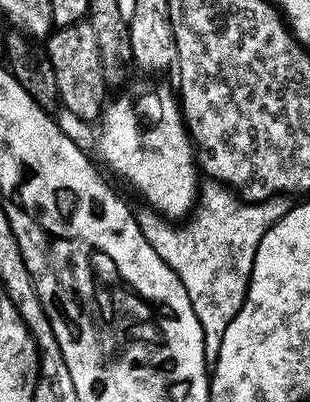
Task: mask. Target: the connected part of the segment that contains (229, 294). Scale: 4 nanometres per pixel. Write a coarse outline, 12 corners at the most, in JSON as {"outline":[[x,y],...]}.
{"outline":[[206,178],[191,214],[136,212],[183,281],[217,360],[284,195],[242,201]]}

